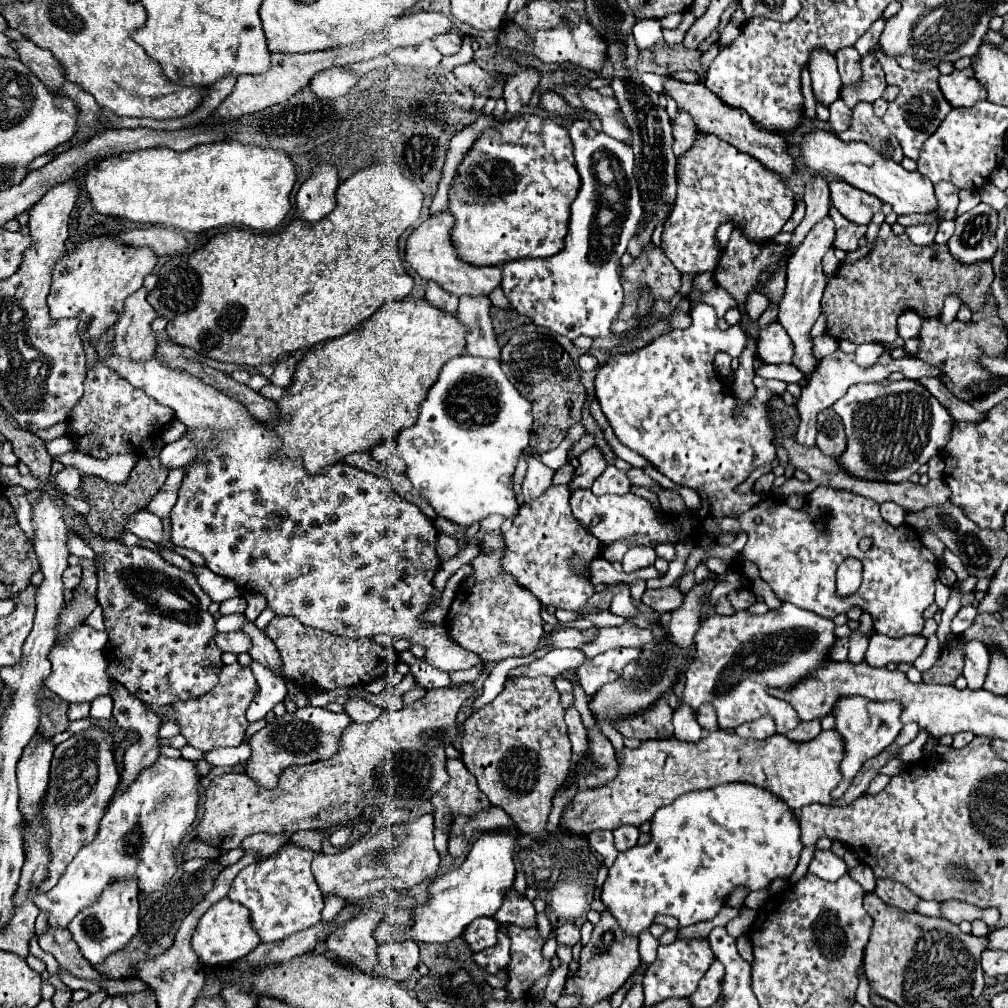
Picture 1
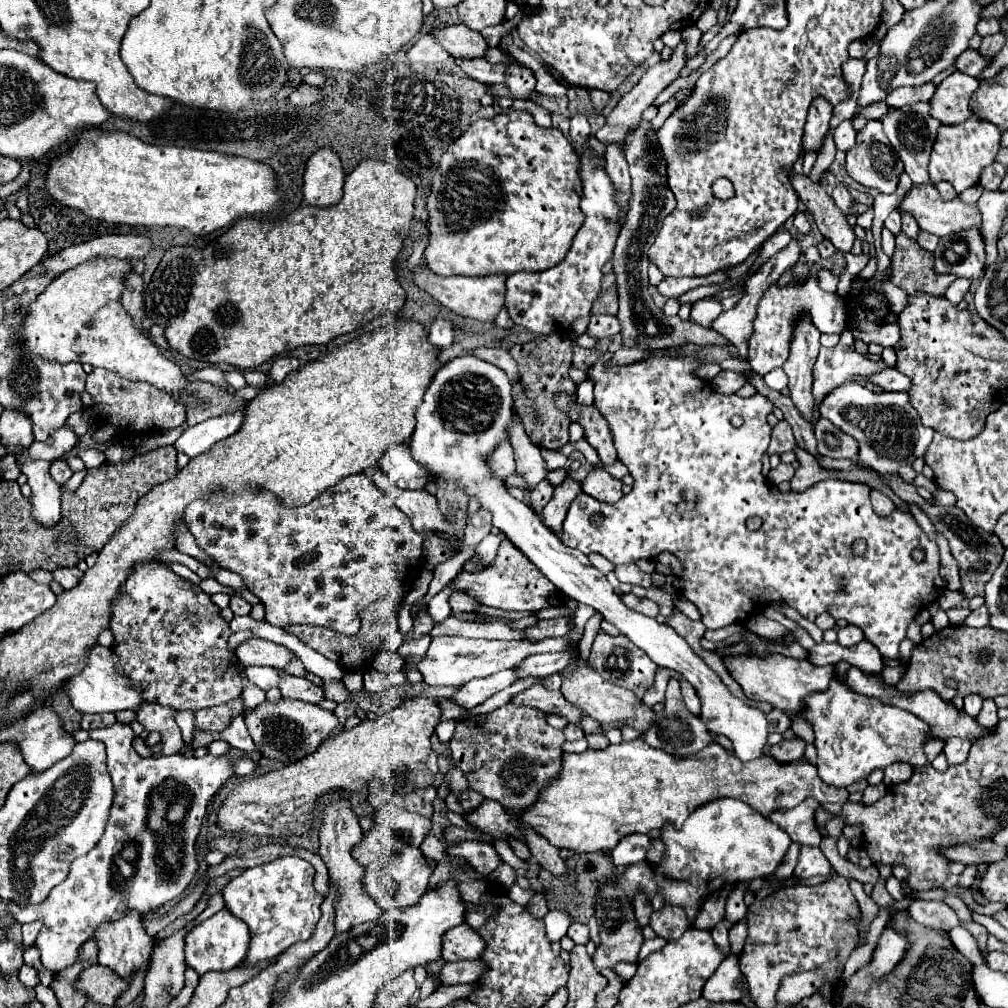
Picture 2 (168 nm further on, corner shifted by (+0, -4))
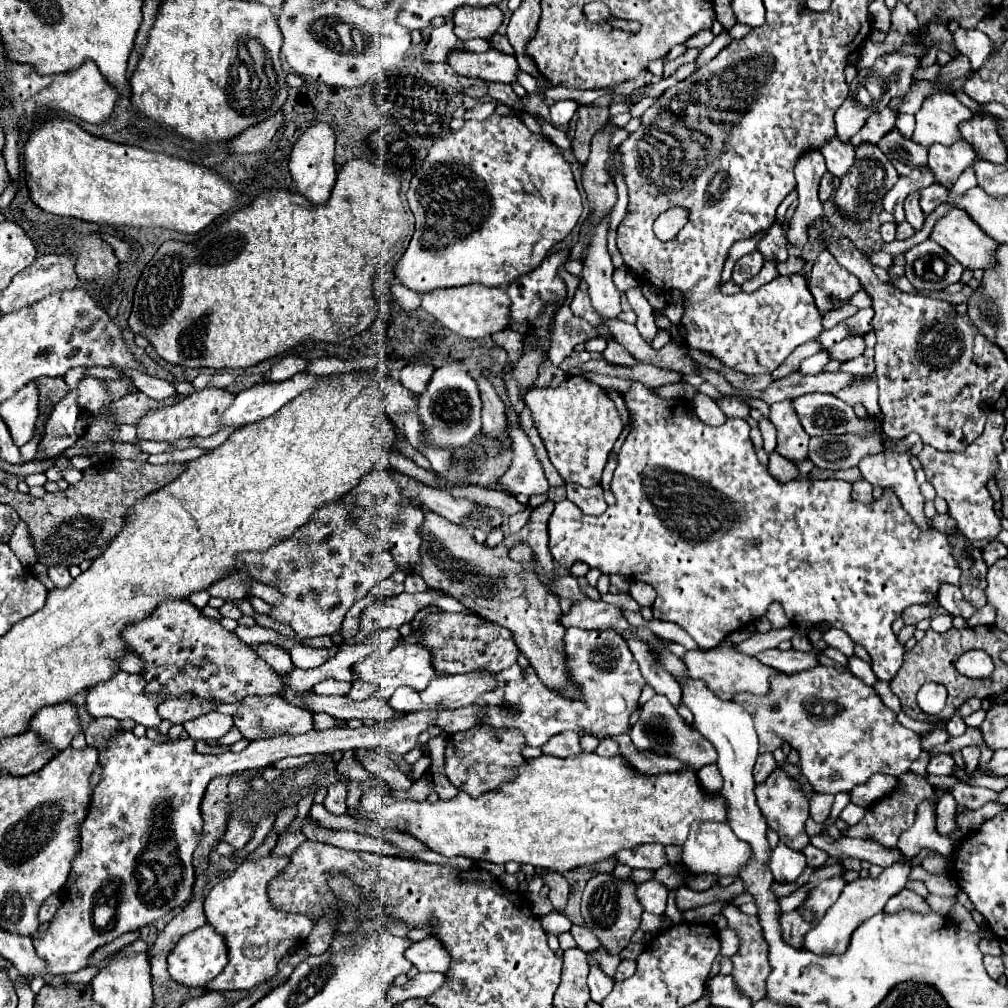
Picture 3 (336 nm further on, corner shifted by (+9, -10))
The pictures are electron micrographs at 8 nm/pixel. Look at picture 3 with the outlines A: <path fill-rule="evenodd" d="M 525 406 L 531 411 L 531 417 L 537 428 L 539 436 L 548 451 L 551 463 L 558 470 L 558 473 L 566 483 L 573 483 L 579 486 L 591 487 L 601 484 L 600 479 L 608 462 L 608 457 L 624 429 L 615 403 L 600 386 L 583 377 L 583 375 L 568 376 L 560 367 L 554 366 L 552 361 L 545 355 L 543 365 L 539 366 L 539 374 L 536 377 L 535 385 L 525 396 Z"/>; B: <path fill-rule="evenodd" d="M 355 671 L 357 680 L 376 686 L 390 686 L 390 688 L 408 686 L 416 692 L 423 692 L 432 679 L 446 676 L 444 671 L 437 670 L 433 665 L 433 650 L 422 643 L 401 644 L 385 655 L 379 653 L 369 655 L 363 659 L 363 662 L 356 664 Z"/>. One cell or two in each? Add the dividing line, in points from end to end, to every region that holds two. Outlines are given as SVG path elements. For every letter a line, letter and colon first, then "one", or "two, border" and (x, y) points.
A: two, border (569, 377), (555, 386), (534, 386)
B: one

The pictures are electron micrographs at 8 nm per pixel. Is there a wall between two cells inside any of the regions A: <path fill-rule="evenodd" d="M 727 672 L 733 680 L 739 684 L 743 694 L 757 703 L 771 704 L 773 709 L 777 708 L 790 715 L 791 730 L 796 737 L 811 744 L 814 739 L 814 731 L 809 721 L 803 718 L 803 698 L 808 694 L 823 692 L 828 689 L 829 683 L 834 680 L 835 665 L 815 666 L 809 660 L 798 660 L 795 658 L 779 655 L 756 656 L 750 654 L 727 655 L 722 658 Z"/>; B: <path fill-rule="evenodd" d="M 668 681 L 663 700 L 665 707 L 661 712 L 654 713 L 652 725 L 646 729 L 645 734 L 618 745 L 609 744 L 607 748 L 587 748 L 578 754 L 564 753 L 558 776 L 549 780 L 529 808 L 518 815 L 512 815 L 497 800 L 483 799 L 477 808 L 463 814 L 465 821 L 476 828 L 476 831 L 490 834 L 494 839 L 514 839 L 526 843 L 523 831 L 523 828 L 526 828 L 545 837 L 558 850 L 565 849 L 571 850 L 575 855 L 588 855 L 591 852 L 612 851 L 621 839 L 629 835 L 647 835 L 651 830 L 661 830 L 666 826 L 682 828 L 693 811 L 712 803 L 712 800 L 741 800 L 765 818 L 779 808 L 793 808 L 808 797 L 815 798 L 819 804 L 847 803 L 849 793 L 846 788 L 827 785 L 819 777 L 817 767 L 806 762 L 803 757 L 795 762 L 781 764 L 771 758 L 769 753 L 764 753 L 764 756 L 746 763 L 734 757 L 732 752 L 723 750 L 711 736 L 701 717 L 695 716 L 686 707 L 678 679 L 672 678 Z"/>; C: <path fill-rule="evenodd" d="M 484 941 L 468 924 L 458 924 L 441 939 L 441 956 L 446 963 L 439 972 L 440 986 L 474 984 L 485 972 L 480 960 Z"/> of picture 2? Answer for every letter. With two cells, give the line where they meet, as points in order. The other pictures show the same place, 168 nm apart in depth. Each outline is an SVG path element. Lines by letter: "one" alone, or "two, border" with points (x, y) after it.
A: one
B: two, border (642, 735), (641, 737), (652, 747), (682, 756), (694, 755), (714, 741)
C: two, border (479, 959), (461, 959), (446, 963)

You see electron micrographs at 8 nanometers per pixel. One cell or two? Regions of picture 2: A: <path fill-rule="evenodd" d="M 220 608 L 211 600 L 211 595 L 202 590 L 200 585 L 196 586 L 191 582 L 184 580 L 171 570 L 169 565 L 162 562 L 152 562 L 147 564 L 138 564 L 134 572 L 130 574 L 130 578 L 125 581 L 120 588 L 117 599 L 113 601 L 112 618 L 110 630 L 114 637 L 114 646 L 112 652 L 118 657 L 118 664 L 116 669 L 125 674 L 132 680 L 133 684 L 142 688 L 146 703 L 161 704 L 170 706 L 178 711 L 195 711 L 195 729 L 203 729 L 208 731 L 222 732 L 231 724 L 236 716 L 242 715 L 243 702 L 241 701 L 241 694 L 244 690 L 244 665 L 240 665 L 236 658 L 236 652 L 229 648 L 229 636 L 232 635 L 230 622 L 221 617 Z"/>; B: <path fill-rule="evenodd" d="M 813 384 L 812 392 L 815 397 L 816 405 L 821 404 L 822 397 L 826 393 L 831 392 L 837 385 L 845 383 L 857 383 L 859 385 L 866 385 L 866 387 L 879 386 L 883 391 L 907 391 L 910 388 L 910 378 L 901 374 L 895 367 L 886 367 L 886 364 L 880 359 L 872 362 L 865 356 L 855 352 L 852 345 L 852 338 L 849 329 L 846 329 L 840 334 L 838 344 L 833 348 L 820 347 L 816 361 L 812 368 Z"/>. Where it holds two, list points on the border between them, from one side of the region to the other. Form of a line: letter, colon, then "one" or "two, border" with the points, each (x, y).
A: two, border (239, 697), (231, 699), (227, 703), (195, 711)
B: two, border (886, 367), (866, 377), (856, 375), (851, 381)

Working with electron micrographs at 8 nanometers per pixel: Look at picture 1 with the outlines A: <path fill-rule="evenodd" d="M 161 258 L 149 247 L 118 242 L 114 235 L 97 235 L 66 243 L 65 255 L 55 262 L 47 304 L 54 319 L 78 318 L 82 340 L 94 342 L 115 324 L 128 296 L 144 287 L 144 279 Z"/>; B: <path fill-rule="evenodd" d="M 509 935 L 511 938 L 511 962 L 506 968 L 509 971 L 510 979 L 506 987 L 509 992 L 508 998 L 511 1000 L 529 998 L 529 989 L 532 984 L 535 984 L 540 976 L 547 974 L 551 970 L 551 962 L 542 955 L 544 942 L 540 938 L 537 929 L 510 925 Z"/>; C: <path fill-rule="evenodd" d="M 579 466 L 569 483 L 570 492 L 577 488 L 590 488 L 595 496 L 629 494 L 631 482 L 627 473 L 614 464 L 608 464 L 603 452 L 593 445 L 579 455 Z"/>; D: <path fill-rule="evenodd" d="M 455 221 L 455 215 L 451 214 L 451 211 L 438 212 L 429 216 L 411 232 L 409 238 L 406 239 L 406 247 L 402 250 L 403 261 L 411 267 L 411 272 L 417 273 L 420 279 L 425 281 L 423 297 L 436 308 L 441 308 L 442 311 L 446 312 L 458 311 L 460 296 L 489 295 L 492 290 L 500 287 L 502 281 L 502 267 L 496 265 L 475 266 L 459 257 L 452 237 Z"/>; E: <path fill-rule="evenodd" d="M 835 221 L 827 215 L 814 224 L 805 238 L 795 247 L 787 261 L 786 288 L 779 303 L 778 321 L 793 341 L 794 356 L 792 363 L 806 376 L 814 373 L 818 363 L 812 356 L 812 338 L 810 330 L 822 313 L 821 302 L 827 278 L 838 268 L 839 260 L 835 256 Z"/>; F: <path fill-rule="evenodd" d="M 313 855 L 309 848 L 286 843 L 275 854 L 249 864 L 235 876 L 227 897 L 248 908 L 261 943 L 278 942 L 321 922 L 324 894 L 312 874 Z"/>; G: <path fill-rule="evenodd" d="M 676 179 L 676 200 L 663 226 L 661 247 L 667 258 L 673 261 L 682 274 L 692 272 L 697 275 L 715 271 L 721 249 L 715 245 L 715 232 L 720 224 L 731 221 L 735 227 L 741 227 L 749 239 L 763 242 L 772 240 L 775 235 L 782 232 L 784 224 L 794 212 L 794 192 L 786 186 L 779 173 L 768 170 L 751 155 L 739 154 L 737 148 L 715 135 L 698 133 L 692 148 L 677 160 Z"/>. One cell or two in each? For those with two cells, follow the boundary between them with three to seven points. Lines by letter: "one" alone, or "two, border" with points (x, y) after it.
A: one
B: one
C: two, border (608, 464), (592, 482), (591, 488)
D: two, border (425, 282), (428, 279), (432, 279), (458, 297)
E: two, border (833, 247), (824, 254), (821, 260), (822, 268), (827, 277)
F: one
G: one

